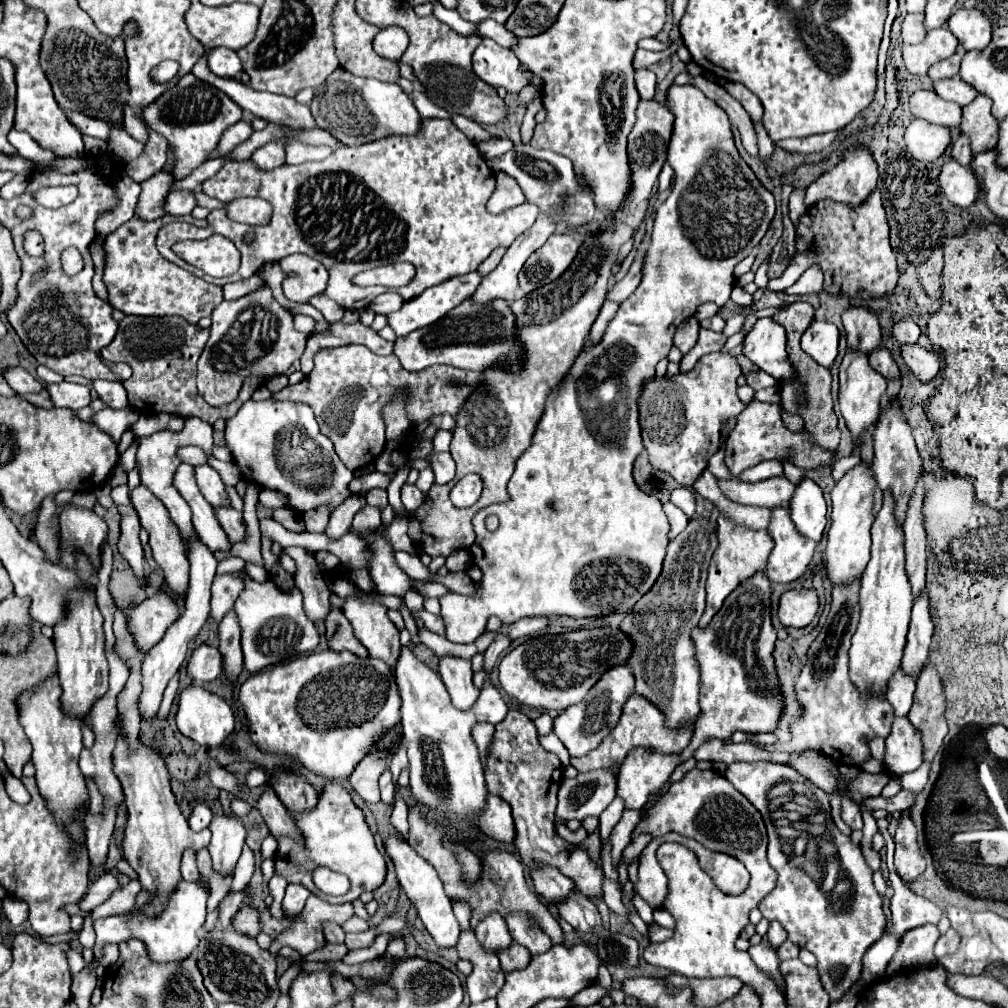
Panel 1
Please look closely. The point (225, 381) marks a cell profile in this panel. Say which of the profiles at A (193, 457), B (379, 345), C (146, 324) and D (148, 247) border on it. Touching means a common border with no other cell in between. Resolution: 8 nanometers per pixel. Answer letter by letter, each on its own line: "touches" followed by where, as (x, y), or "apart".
A: apart
B: touches (303, 350)
C: touches (196, 380)
D: touches (215, 308)

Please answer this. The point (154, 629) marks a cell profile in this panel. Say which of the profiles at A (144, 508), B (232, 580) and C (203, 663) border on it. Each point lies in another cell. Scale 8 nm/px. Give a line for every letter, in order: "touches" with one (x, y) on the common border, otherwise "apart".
A: touches (172, 594)
B: apart
C: apart

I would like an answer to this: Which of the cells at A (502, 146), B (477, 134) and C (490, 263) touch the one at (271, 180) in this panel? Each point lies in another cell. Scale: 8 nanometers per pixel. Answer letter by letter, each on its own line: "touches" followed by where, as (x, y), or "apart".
A: touches (480, 152)
B: touches (462, 131)
C: touches (490, 255)

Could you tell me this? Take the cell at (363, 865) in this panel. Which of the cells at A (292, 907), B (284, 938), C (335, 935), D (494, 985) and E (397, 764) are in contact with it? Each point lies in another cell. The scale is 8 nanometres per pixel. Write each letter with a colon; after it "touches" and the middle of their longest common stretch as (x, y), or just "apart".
A: touches (301, 885)
B: touches (328, 901)
C: apart
D: apart
E: apart

